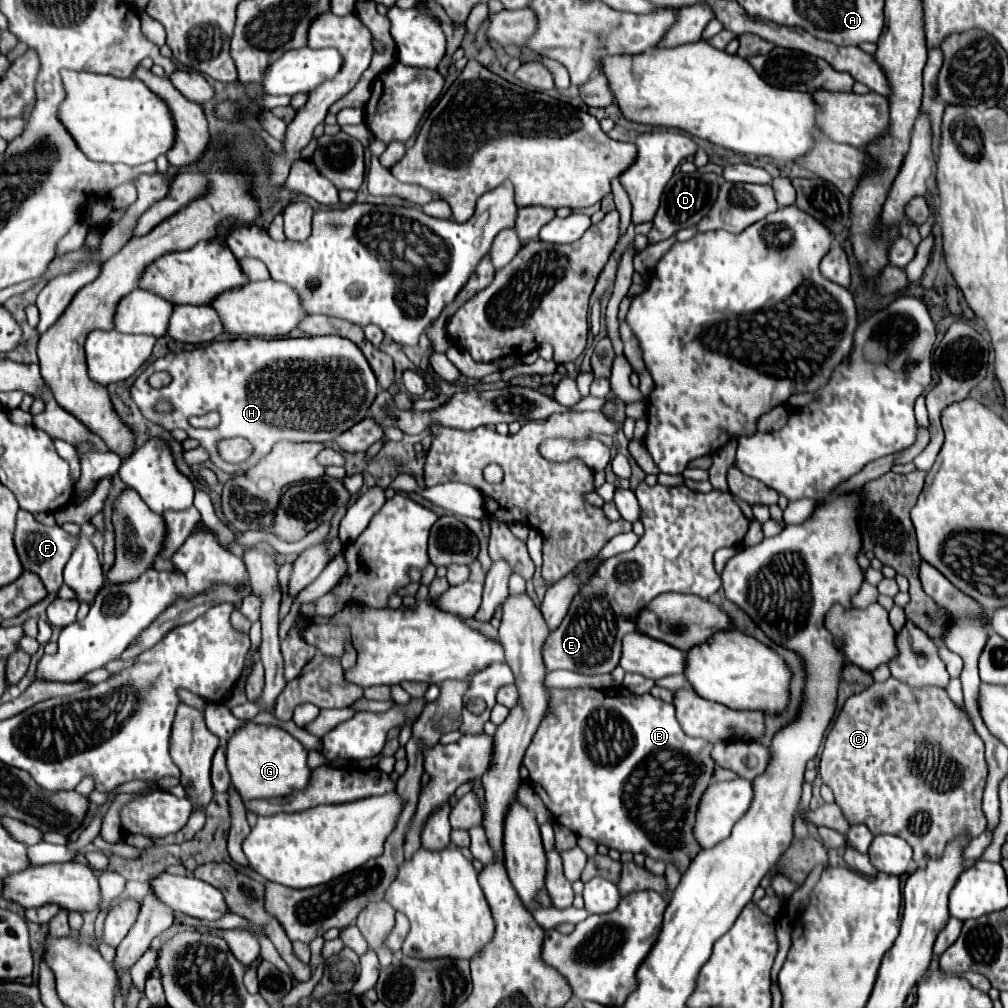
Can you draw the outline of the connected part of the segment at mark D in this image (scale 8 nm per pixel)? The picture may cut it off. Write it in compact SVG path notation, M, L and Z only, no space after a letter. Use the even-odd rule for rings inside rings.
M675 171L675 175L671 177L671 181L667 183L667 187L663 191L661 205L659 205L657 215L653 219L653 227L647 235L649 243L659 243L663 239L673 237L681 229L697 225L703 219L703 215L707 215L707 211L711 209L711 203L715 203L717 193L719 193L719 185L721 185L721 179L715 173L695 171L691 175L685 175L681 171Z

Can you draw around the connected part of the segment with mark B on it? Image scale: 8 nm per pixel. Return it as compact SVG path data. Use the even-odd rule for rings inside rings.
M624 687L601 689L601 691L595 691L595 689L549 689L549 693L551 693L551 697L549 697L549 705L551 705L549 713L541 721L541 725L539 725L533 741L529 743L527 753L525 753L523 761L521 761L529 769L529 781L531 781L533 791L543 799L545 807L553 813L553 817L561 825L571 829L573 833L591 837L597 843L603 843L609 849L617 849L621 853L625 853L625 851L645 853L649 857L663 859L665 863L669 859L675 859L679 871L683 873L689 867L691 859L699 851L699 845L693 839L693 825L695 825L695 811L697 811L697 805L699 805L699 795L707 789L707 785L711 781L711 775L713 775L713 769L715 769L715 763L713 763L713 759L709 755L713 745L709 745L703 739L693 739L693 737L685 735L681 725L675 719L675 707L671 703L655 699L650 693L636 695Z

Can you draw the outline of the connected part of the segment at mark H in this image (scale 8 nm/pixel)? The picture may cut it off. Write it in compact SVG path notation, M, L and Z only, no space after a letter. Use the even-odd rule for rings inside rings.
M325 335L325 337L301 337L301 339L261 339L261 337L249 337L249 339L227 339L227 341L213 341L209 345L197 347L193 351L183 353L169 353L157 361L153 361L133 383L131 397L143 411L143 415L163 425L165 429L185 429L189 437L199 439L201 447L205 447L211 453L211 461L231 473L241 475L249 467L253 467L261 457L265 457L271 447L279 441L317 441L317 443L331 443L337 435L351 429L355 423L359 423L363 417L367 417L367 411L377 395L377 379L373 369L369 367L365 355L361 349L337 335ZM157 371L171 373L173 381L167 387L153 389L149 385L149 377ZM157 401L169 401L171 411L159 413ZM209 411L217 411L221 415L221 423L215 429L195 429L189 425L191 415L205 415ZM229 437L247 437L247 441L253 445L253 453L243 463L227 463L221 459L217 451L217 443L221 439Z

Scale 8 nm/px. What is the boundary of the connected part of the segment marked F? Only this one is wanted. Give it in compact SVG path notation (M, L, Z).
M19 509L17 511L17 529L15 529L15 547L17 547L23 567L37 573L41 577L45 589L51 595L57 595L59 587L63 585L63 567L77 547L77 537L65 533L59 525L57 527L41 525L35 521L35 517L29 511Z

